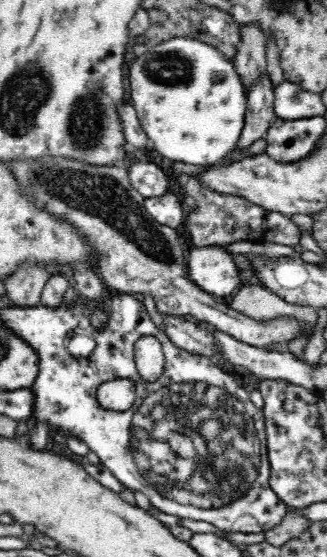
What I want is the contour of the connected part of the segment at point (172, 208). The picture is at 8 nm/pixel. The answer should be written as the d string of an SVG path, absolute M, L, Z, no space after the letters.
M173 190L161 197L145 198L145 208L159 223L175 229L185 223L188 214L182 199Z

